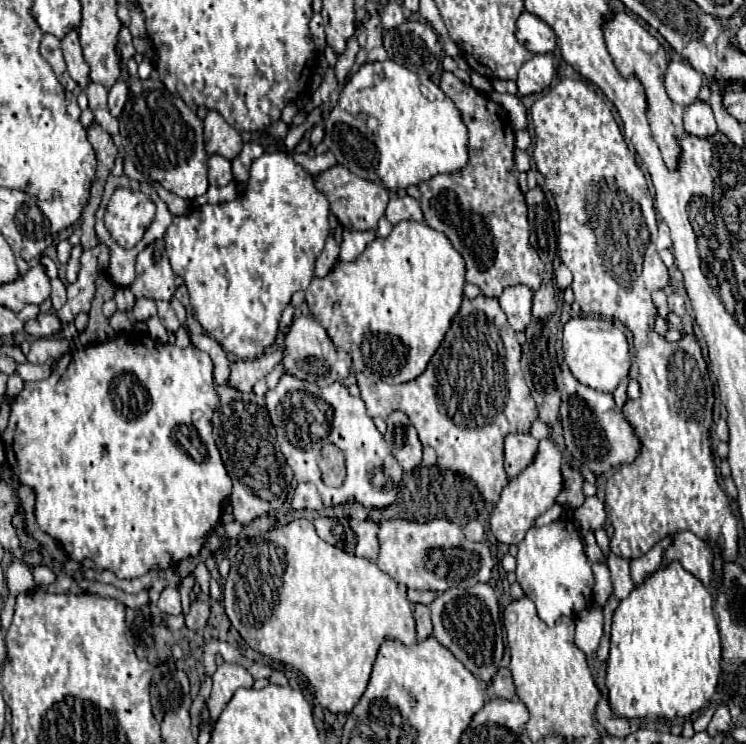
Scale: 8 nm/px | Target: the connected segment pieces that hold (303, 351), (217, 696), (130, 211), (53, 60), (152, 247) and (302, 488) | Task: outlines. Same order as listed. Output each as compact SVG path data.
M299 316L297 320L293 320L293 324L289 326L289 332L285 334L283 340L283 348L287 346L287 356L283 358L283 366L285 372L307 380L307 382L315 382L319 386L329 386L333 382L343 382L349 372L351 372L351 356L345 350L339 350L339 346L335 346L327 334L327 330L321 326L321 322L317 322L311 316Z
M223 662L213 674L213 692L209 698L207 726L209 728L213 726L213 722L219 718L219 714L223 712L223 708L227 706L227 702L231 700L231 696L237 688L251 688L251 686L253 686L253 678L241 664Z
M119 186L109 200L105 212L105 226L119 246L131 248L139 242L139 238L143 238L153 218L155 204L147 194Z
M45 34L45 38L41 40L41 54L43 58L51 64L53 72L57 74L57 80L61 82L61 86L67 90L67 92L73 92L73 88L77 86L71 76L67 74L67 64L63 62L63 52L61 52L61 46L59 46L59 40L53 36L53 34Z
M155 240L137 256L137 280L129 286L135 298L171 300L175 294L175 274L169 264L163 240Z
M301 482L297 484L295 488L295 494L293 494L293 502L291 506L295 510L321 510L323 508L323 502L319 498L319 492L315 488L315 484L311 482Z

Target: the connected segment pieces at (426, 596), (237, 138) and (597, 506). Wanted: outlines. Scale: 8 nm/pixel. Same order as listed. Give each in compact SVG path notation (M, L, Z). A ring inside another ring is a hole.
M407 590L407 598L413 604L429 604L437 594L431 590Z
M209 112L207 118L203 120L205 126L205 150L207 154L219 154L227 160L233 160L239 156L243 148L241 134L223 122L223 116L219 112Z
M597 496L585 498L583 506L573 510L573 518L583 530L599 530L599 528L603 528L605 526L603 502Z

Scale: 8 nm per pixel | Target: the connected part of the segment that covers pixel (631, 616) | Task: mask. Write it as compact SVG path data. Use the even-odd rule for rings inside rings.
M679 562L659 568L643 586L635 588L613 616L611 652L607 660L605 686L609 706L617 718L669 718L681 720L699 714L711 702L721 676L721 638L713 616L713 598L693 574Z

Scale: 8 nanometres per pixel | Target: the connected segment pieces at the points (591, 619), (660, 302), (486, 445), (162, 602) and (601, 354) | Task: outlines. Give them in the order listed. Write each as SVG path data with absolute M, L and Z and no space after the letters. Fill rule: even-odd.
M593 604L587 610L583 610L583 614L577 614L575 644L585 654L595 654L601 636L603 636L603 608Z
M655 290L655 292L653 292L653 304L655 304L655 308L657 308L658 315L667 318L669 308L667 308L667 296L665 296L663 290Z
M483 294L475 300L465 298L445 340L417 380L387 384L373 382L357 372L367 414L387 420L395 410L405 412L417 428L421 444L435 448L437 466L473 480L491 506L499 502L499 494L509 482L503 462L503 438L507 434L529 434L531 424L539 418L521 372L521 346L509 330L497 298Z
M165 588L161 592L161 598L157 602L157 608L163 612L163 614L181 614L181 600L179 600L179 590L177 588Z
M571 318L563 328L563 354L573 376L595 390L613 392L629 374L631 354L627 336L611 320L601 318Z

